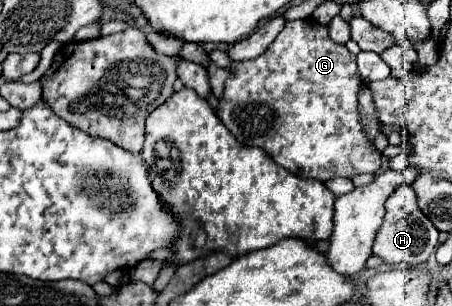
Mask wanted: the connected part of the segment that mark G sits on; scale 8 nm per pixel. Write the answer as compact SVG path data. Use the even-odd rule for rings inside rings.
M313 18L293 20L287 22L273 44L253 60L233 62L229 60L227 50L221 48L211 52L211 60L229 72L223 96L219 98L217 116L241 144L265 150L277 164L299 178L325 182L335 176L353 178L357 174L375 174L379 170L381 154L371 148L371 140L367 138L359 116L357 96L363 82L357 76L355 54L345 46L335 44L329 38L327 26Z

